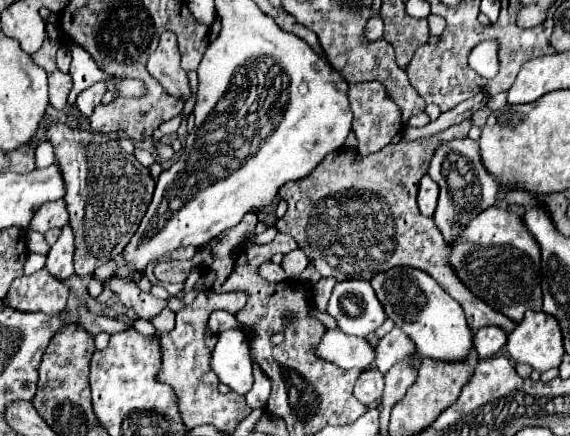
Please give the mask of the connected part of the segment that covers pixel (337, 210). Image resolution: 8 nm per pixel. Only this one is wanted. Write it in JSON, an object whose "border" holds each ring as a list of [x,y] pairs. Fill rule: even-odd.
{"border":[[[467,119],[427,139],[389,143],[367,157],[345,149],[329,153],[313,175],[281,187],[279,197],[287,201],[287,213],[277,221],[277,229],[297,241],[323,277],[331,275],[337,281],[371,279],[395,265],[417,267],[437,279],[463,307],[471,331],[497,325],[511,333],[515,323],[485,305],[459,281],[449,263],[449,247],[441,231],[437,231],[431,217],[423,217],[417,209],[417,187],[421,177],[427,175],[435,149],[443,139],[465,139],[471,125],[472,120]]]}

